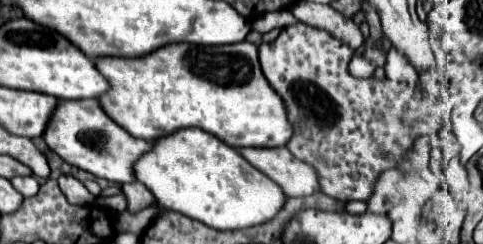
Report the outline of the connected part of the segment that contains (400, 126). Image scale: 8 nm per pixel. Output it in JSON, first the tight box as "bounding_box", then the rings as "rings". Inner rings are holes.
{"bounding_box":[259,21,451,201],"rings":[[[301,21],[283,29],[279,39],[259,47],[259,61],[263,73],[271,87],[283,97],[291,123],[295,125],[295,137],[287,147],[297,159],[311,163],[321,177],[321,191],[339,201],[367,201],[379,175],[387,169],[395,169],[401,157],[413,147],[415,139],[451,127],[451,95],[449,79],[445,67],[437,63],[433,69],[419,71],[419,81],[415,85],[367,77],[359,79],[349,73],[349,61],[353,59],[353,49],[341,39],[333,37],[325,29],[305,25]],[[327,89],[327,97],[323,91]]]}

